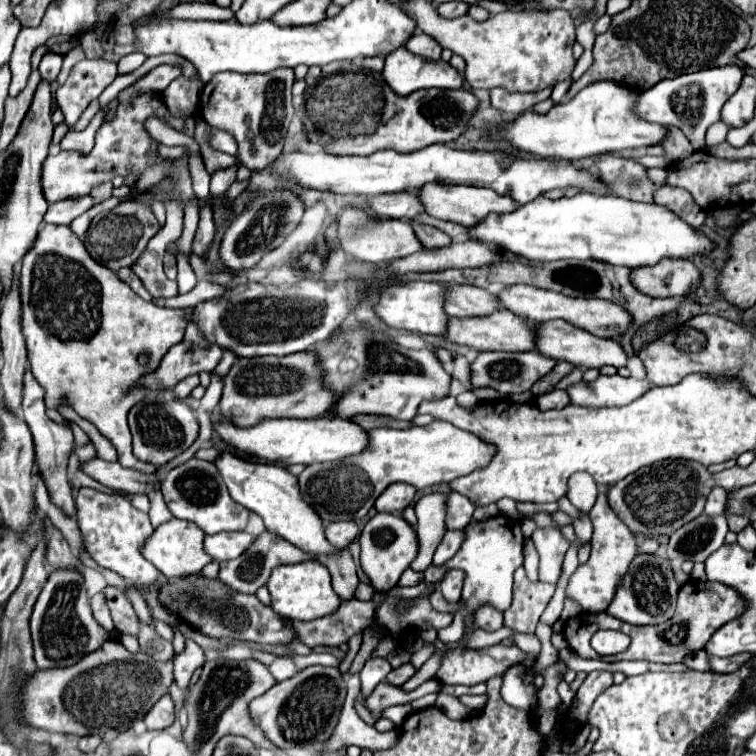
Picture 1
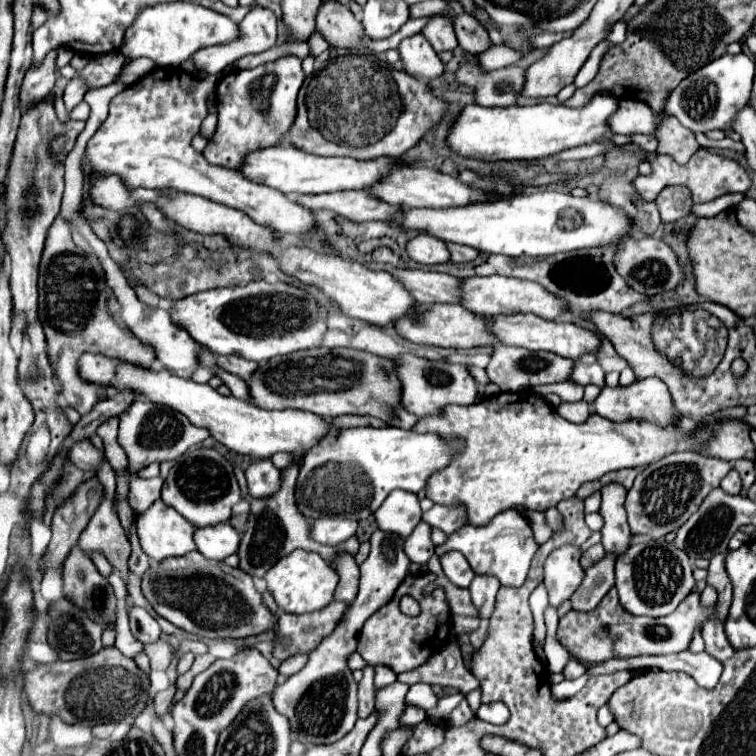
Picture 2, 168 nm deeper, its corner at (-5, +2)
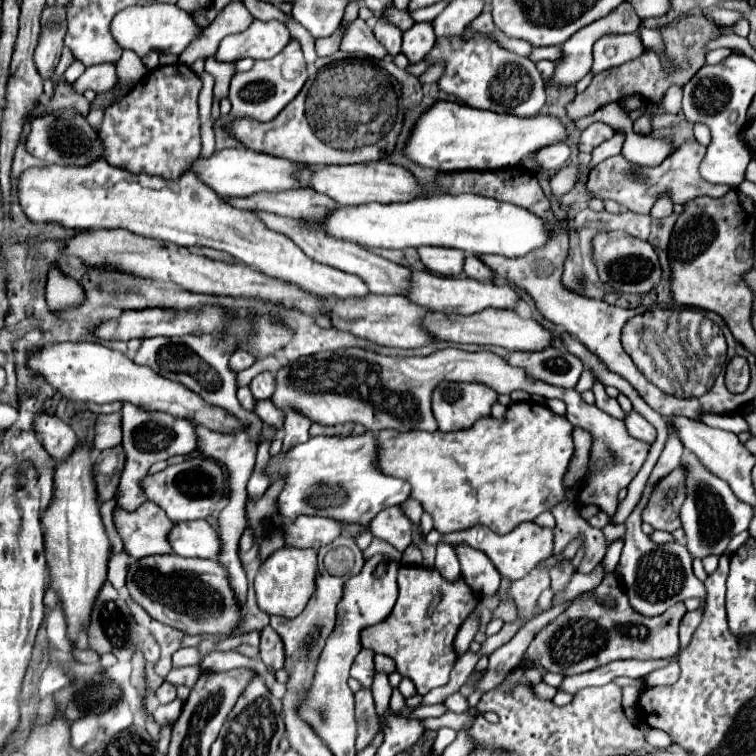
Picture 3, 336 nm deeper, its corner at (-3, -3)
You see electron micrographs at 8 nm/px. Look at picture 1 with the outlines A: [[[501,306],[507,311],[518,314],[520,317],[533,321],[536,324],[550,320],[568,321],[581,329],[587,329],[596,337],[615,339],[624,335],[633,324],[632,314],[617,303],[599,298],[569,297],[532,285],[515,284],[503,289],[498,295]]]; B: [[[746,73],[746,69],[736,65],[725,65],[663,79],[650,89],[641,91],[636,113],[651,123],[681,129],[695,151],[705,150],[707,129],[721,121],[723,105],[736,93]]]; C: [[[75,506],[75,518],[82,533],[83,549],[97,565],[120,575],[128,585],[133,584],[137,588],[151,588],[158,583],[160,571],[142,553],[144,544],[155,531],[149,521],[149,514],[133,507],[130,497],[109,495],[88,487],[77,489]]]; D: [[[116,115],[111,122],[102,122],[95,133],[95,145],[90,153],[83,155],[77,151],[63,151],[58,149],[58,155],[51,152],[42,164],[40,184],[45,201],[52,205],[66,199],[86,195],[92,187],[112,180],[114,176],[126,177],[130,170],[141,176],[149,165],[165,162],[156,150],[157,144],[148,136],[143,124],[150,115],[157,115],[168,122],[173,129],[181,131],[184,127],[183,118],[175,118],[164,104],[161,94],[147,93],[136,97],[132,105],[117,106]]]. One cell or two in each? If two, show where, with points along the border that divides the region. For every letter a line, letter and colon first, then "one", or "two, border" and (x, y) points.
A: one
B: one
C: one
D: one

